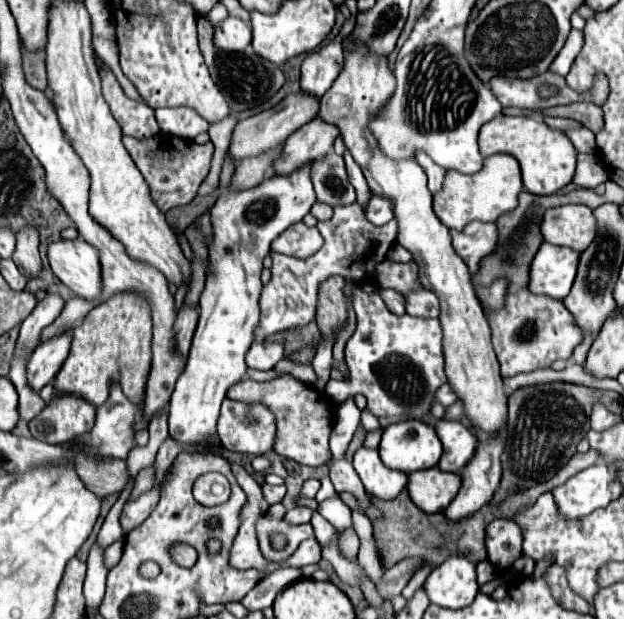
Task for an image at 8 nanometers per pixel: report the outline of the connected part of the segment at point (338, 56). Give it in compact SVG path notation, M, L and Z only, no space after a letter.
M356 16L347 19L333 43L321 47L319 51L313 51L305 57L301 65L301 91L309 93L313 97L323 97L333 81L339 77L343 69L343 49L341 43L343 37L349 35L354 29Z

